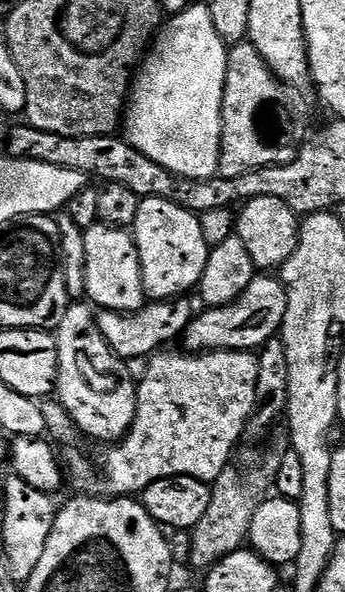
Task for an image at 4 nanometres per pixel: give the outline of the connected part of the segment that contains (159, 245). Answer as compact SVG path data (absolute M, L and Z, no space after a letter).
M141 198L132 236L142 268L142 290L150 301L172 301L197 290L211 251L210 245L204 243L198 218L199 214L176 207L176 203L168 203L168 199Z

